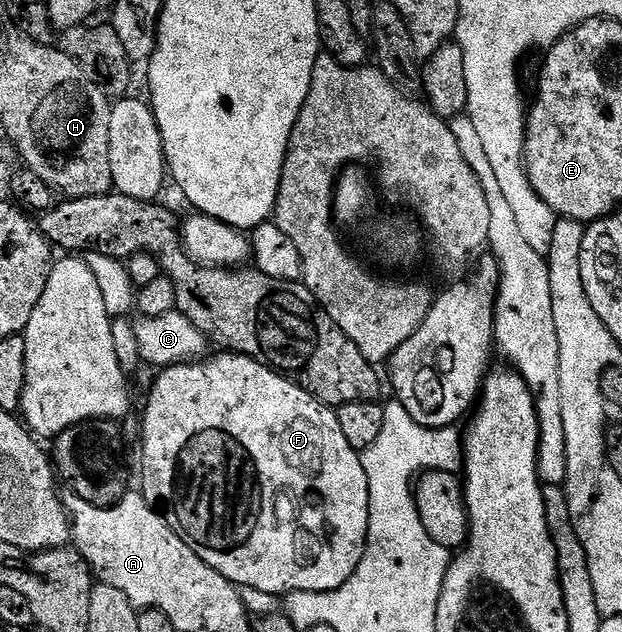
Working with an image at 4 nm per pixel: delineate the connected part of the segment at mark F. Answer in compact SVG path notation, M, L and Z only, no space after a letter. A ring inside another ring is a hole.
M221 351L216 355L218 357L206 356L203 363L166 365L158 372L161 374L154 379L153 386L149 389L149 398L145 401L145 413L140 414L141 436L139 446L141 445L142 485L139 486L139 492L141 496L144 497L147 504L163 514L165 522L173 528L175 535L179 535L179 539L183 539L183 543L187 543L187 547L191 547L191 551L195 551L195 555L199 555L199 559L203 559L203 563L207 563L207 567L219 571L235 586L244 587L246 590L248 590L247 588L254 589L257 593L278 593L278 595L294 593L295 591L330 593L339 587L343 587L343 583L347 583L347 579L351 579L351 575L355 575L355 571L365 554L365 544L369 538L369 488L367 487L367 471L363 471L360 452L353 449L351 443L347 443L347 439L343 435L343 427L339 427L336 412L330 406L324 405L323 402L316 401L306 389L299 387L294 381L290 381L288 377L281 376L276 369L267 365L260 365L250 357L242 357L239 353L230 353L228 351Z

